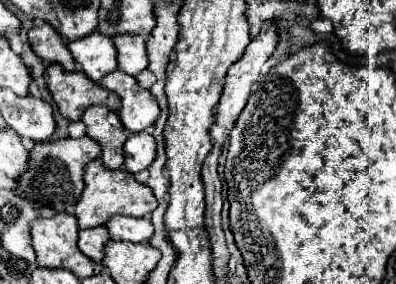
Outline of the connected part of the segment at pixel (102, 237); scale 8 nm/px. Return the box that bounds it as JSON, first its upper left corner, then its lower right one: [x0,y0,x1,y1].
[79,227,109,263]

